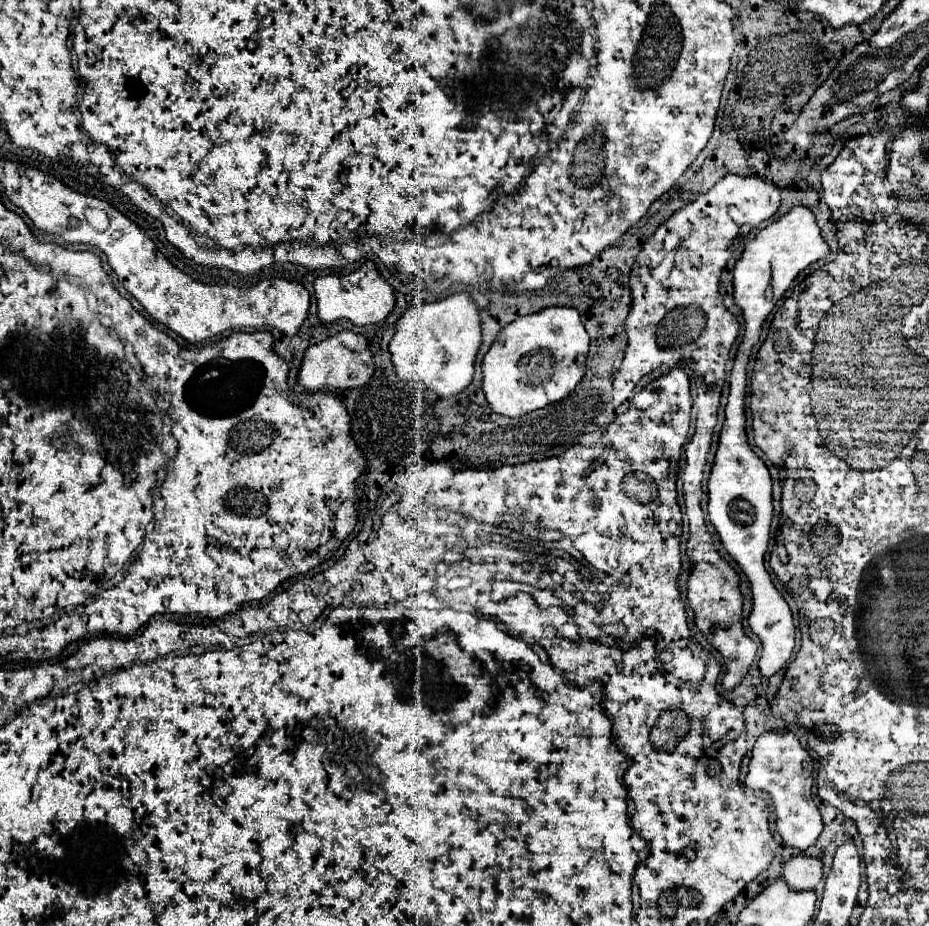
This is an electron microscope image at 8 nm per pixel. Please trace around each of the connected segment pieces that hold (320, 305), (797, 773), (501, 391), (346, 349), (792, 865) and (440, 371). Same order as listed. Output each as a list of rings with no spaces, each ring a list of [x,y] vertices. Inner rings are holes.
[[[371,262],[371,268],[361,266],[359,270],[345,276],[335,276],[335,274],[319,276],[313,282],[313,288],[315,288],[315,298],[317,298],[317,316],[323,324],[335,322],[339,318],[349,320],[355,326],[379,324],[395,308],[395,294],[391,286],[379,276],[373,262]]]
[[[765,732],[757,738],[751,760],[749,760],[749,772],[745,778],[745,786],[767,792],[775,806],[775,824],[783,838],[783,842],[791,848],[797,848],[805,852],[809,846],[815,844],[823,830],[821,814],[817,806],[811,800],[811,776],[807,774],[803,762],[809,760],[809,752],[799,744],[797,736],[791,732]]]
[[[553,306],[553,308],[545,308],[537,314],[517,318],[515,322],[505,326],[501,330],[501,334],[497,334],[495,342],[491,344],[489,352],[483,356],[483,362],[481,362],[483,392],[485,392],[485,398],[491,406],[491,410],[497,414],[509,416],[509,418],[517,418],[531,410],[543,408],[547,404],[553,404],[553,402],[565,398],[569,392],[575,390],[575,386],[579,384],[579,380],[585,374],[587,350],[589,350],[589,334],[585,332],[581,316],[575,308]]]
[[[343,330],[331,338],[325,338],[323,342],[311,346],[305,350],[297,382],[309,392],[319,392],[323,388],[327,390],[351,390],[361,388],[369,382],[373,376],[373,358],[367,348],[367,340],[359,334],[353,334],[349,330]]]
[[[795,856],[783,866],[783,876],[793,890],[815,890],[823,878],[823,866],[815,858]]]
[[[453,294],[445,300],[431,302],[431,304],[427,302],[415,304],[399,318],[395,330],[397,332],[389,344],[389,352],[391,352],[391,360],[393,360],[395,374],[399,380],[403,380],[405,384],[415,384],[417,380],[425,384],[431,392],[435,392],[439,398],[451,398],[463,392],[471,384],[475,356],[481,346],[481,318],[469,294]]]

